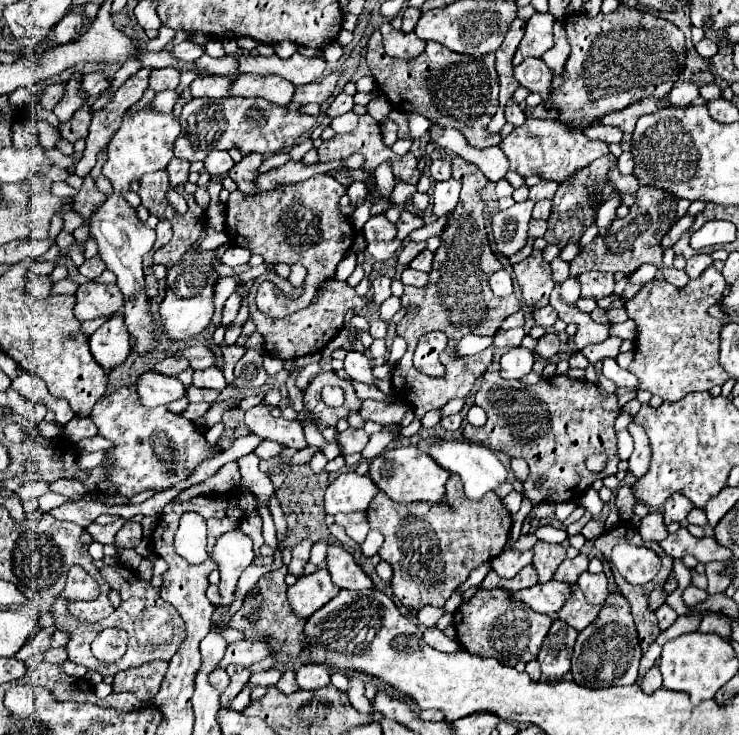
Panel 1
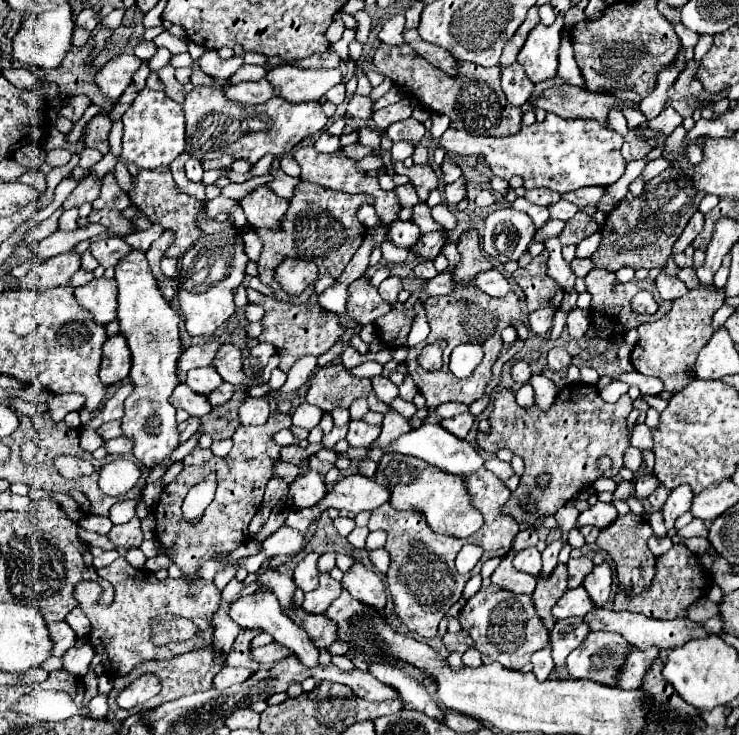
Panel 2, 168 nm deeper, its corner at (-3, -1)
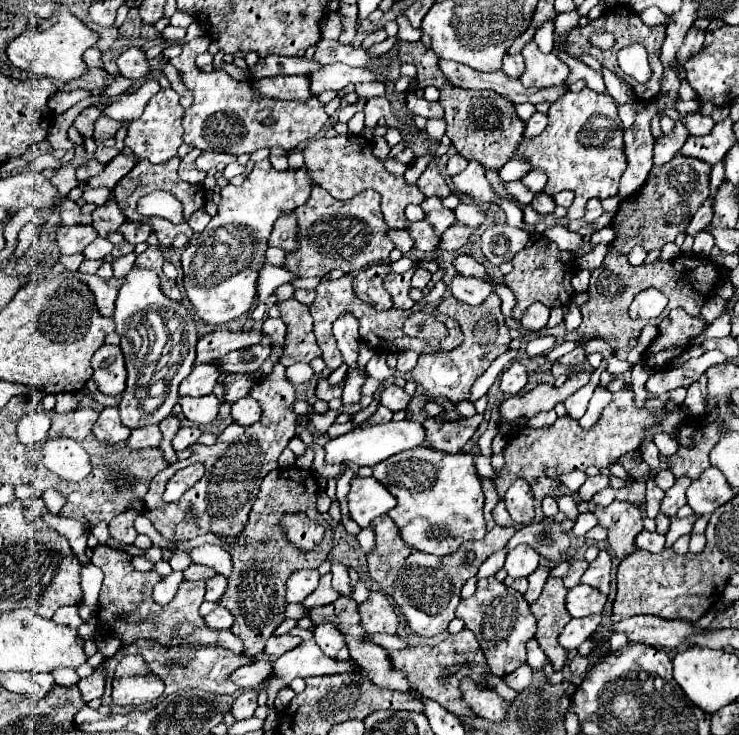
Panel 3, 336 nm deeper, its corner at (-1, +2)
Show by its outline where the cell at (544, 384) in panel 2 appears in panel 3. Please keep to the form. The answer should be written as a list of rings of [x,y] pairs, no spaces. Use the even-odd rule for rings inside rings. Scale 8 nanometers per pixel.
[[[549,410],[549,412],[539,412],[535,418],[527,420],[527,426],[529,426],[529,428],[545,428],[545,426],[551,426],[555,420],[557,420],[555,410]]]

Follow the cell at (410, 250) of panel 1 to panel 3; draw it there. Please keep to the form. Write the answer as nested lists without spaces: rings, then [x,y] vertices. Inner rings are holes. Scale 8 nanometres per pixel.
[[[455,222],[451,228],[447,228],[447,232],[443,232],[441,236],[441,246],[443,250],[459,250],[461,246],[465,246],[469,242],[473,230],[469,230],[465,224]]]

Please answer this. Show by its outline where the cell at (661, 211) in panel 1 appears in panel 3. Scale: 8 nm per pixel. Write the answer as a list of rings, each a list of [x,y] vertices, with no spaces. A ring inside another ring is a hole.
[[[683,154],[663,166],[655,166],[647,178],[647,184],[621,202],[613,224],[617,238],[611,246],[619,248],[623,254],[629,254],[637,244],[645,250],[655,250],[667,242],[673,242],[677,234],[685,232],[703,200],[709,198],[709,172],[711,166],[707,162]]]

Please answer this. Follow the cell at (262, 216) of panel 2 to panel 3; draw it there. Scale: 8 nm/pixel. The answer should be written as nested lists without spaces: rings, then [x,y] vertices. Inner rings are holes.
[[[291,214],[291,216],[283,216],[283,220],[277,220],[277,222],[275,222],[275,228],[273,228],[269,246],[281,248],[281,250],[285,250],[285,252],[295,252],[295,250],[299,248],[297,240],[299,240],[297,216]]]

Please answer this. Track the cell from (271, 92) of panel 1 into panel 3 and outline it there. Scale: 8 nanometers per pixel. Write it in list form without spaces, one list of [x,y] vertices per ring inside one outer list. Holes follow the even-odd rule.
[[[331,64],[323,66],[319,72],[309,74],[311,76],[311,90],[315,94],[325,92],[325,90],[343,90],[349,84],[359,84],[359,82],[387,82],[385,76],[369,70],[369,68],[351,68],[347,64]]]

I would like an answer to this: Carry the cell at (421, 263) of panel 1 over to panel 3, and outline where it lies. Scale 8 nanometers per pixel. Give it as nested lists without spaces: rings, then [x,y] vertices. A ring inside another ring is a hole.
[[[417,268],[417,272],[413,274],[411,284],[413,284],[413,288],[417,288],[417,290],[425,290],[427,284],[429,284],[429,280],[431,280],[431,272],[427,272],[427,270],[423,270],[423,268]]]

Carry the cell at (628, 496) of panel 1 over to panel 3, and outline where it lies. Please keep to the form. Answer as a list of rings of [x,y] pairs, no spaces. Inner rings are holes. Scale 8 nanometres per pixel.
[[[663,468],[661,472],[655,474],[655,482],[657,482],[657,486],[661,490],[669,490],[675,484],[675,476],[673,476],[673,472],[669,468]]]

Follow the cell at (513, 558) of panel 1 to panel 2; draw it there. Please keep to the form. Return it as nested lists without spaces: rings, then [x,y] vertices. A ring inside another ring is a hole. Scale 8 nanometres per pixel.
[[[535,547],[523,549],[523,551],[519,551],[519,553],[515,555],[513,567],[515,567],[517,571],[523,571],[523,573],[539,575],[539,571],[541,571],[541,553],[539,553]]]

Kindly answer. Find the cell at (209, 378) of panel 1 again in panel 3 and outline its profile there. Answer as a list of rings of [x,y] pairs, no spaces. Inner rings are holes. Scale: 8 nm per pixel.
[[[197,364],[193,372],[179,384],[179,394],[193,396],[193,398],[207,396],[213,392],[217,378],[219,378],[219,372],[213,364]]]

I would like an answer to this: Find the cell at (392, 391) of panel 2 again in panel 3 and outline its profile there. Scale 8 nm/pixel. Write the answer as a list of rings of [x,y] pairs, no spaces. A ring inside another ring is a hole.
[[[387,384],[381,392],[381,404],[391,408],[393,412],[407,410],[411,404],[411,396],[403,388],[397,388],[395,384]]]

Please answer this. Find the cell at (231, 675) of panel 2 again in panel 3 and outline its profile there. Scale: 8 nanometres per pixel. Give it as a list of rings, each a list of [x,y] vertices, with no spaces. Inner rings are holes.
[[[257,660],[255,664],[249,664],[247,668],[239,668],[231,674],[231,680],[239,684],[241,688],[267,688],[267,680],[271,678],[273,662],[271,660]]]

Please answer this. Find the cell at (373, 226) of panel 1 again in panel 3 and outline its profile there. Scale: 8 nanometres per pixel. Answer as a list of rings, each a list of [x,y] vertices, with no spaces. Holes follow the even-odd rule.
[[[427,220],[413,222],[407,232],[415,238],[415,248],[417,248],[417,250],[421,250],[421,252],[435,252],[435,250],[439,248],[441,236],[435,234],[433,226],[431,226]]]

